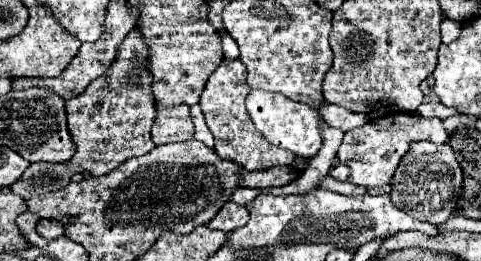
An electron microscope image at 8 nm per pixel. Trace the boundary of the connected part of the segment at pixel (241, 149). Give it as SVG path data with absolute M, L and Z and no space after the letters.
M224 59L220 67L210 75L206 89L200 97L200 107L206 119L206 125L210 127L214 139L216 139L216 153L222 159L230 159L238 165L242 165L246 171L256 171L256 169L270 169L276 165L292 165L296 161L296 155L290 151L278 149L272 143L256 131L246 107L244 99L248 97L248 83L246 83L246 67L240 59Z

